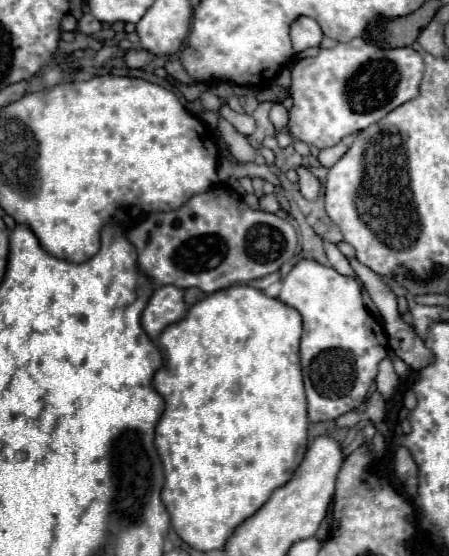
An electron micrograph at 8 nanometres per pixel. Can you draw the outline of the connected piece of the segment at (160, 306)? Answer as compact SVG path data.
M177 286L155 288L155 292L141 316L141 324L153 342L157 342L157 338L161 336L161 330L165 330L165 326L171 326L173 322L179 322L181 318L185 318L187 304L183 300L183 292L185 290L181 290Z

